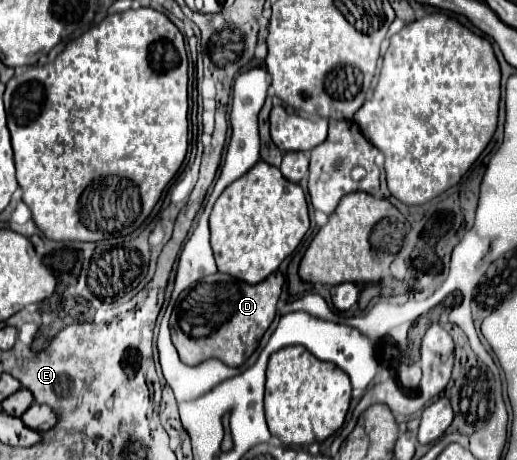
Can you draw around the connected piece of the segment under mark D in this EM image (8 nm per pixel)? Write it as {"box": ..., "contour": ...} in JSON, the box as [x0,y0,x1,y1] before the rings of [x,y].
{"box":[169,272,285,366],"contour":[[[217,272],[183,290],[169,320],[171,340],[181,362],[195,366],[203,360],[217,358],[227,366],[241,366],[255,352],[259,340],[273,322],[283,282],[285,278],[281,272],[273,272],[255,286]]]}

